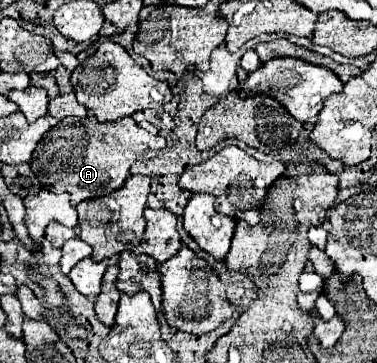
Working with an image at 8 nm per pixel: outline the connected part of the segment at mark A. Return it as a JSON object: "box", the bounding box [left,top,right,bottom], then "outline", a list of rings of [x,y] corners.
{"box":[30,117,164,207],"outline":[[[66,117],[42,137],[30,159],[30,167],[46,191],[70,193],[70,203],[76,207],[80,201],[120,189],[128,179],[130,165],[142,153],[164,147],[164,137],[156,137],[140,129],[132,117],[120,119],[118,123],[100,123],[94,117]]]}

